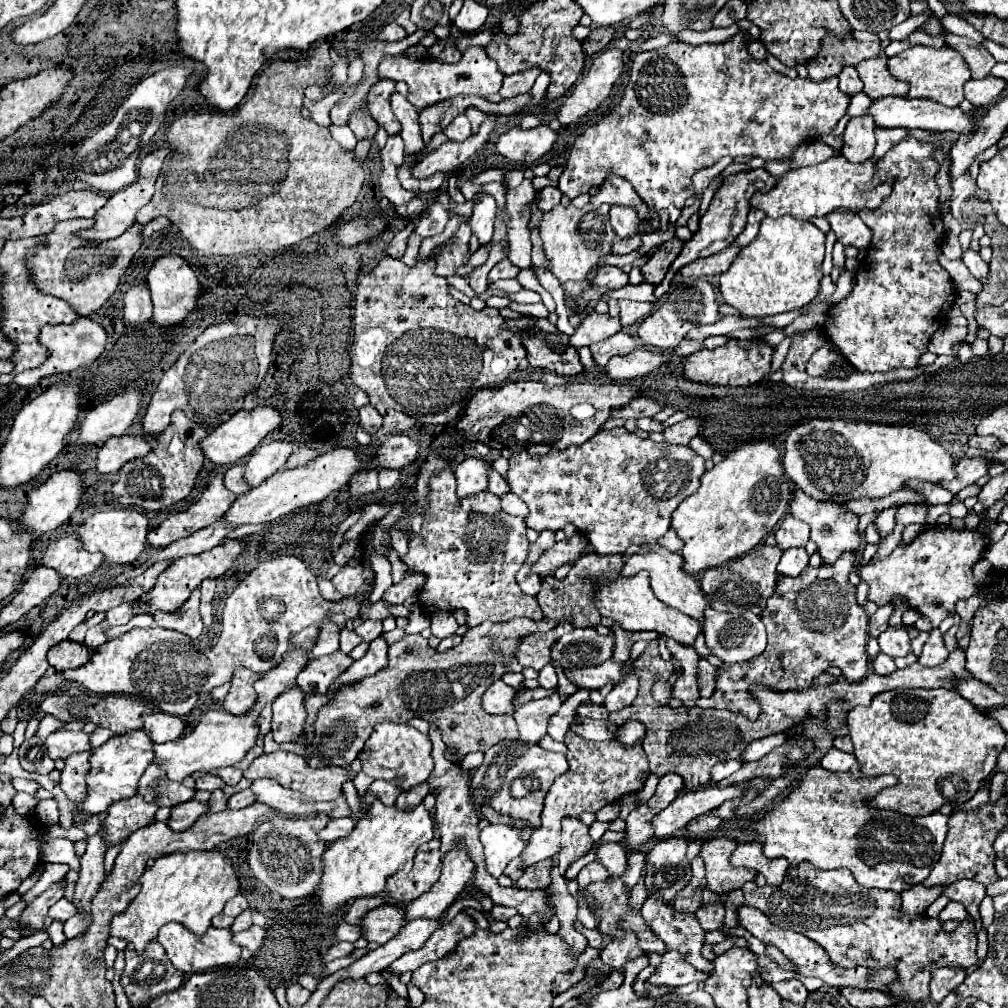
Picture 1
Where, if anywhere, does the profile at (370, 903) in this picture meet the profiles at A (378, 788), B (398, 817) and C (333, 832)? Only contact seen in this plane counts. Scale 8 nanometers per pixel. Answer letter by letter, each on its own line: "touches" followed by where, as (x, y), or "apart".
A: apart
B: touches (360, 898)
C: apart

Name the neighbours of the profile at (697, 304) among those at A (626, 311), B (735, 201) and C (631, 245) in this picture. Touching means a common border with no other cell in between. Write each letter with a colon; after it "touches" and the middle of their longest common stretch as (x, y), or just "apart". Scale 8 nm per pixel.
A: touches (647, 315)
B: touches (666, 292)
C: apart

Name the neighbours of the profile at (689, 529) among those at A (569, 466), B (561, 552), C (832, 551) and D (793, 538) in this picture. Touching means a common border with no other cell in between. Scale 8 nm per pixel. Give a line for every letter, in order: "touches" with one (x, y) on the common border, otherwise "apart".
A: touches (686, 498)
B: apart
C: touches (790, 500)
D: touches (779, 523)

